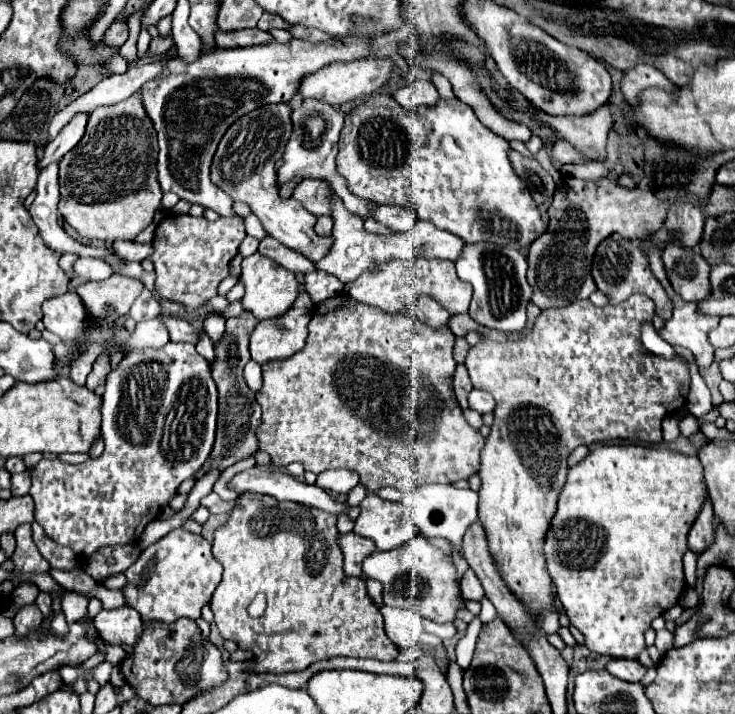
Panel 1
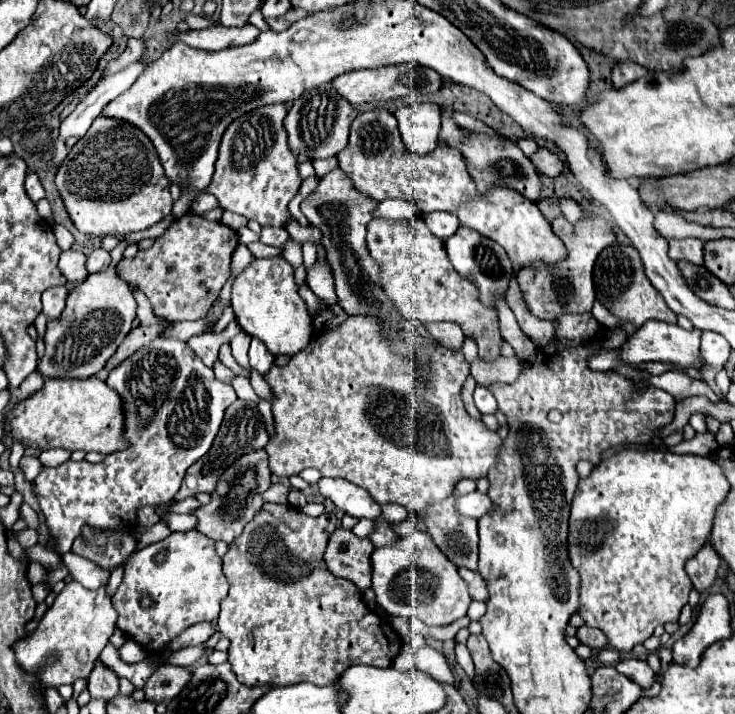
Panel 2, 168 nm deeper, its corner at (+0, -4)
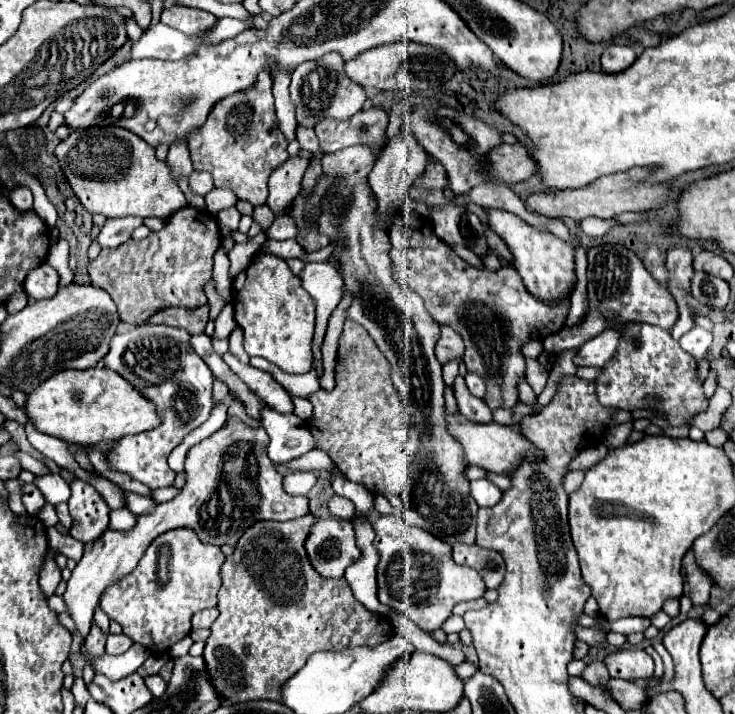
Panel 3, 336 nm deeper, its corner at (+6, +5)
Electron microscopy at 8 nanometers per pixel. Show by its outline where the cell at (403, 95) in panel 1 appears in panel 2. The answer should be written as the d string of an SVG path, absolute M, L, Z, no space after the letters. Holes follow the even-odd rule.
M432 103L404 105L396 113L402 139L412 155L428 155L436 149L440 129L440 107Z

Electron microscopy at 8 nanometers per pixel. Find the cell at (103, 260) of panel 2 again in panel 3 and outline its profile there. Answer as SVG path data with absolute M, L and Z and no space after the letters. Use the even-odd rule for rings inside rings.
M126 216L126 218L110 218L106 220L104 228L98 234L98 244L100 248L116 248L120 244L124 244L132 230L142 226L142 218L134 218L134 216Z

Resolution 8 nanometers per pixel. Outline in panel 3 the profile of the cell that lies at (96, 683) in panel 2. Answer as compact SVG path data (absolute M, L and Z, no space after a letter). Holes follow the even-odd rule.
M92 626L92 630L90 630L84 646L88 650L88 656L92 656L92 658L104 656L106 654L106 634L100 632L98 626Z

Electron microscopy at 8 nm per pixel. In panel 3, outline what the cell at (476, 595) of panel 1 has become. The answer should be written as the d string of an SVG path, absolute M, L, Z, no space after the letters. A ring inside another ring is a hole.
M458 544L452 548L452 556L456 564L476 568L480 572L486 588L498 588L504 578L504 560L496 550L486 550L480 546L464 546Z

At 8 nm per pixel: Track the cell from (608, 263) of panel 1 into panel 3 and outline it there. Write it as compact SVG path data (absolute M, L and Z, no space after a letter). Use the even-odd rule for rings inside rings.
M602 244L588 250L588 302L590 312L586 322L578 328L560 330L552 336L546 336L542 340L546 352L558 354L570 348L580 348L584 342L610 328L610 322L604 318L606 310L612 310L620 318L620 322L648 322L664 330L670 330L678 320L678 306L672 294L654 280L632 250L620 244Z

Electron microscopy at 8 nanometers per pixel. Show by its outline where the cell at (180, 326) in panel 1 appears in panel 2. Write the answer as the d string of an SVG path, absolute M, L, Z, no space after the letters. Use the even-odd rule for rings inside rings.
M232 321L224 333L202 333L196 337L188 339L188 345L194 349L194 353L208 365L214 367L214 363L218 361L218 349L224 341L230 341L236 333L240 333L240 325L236 321Z

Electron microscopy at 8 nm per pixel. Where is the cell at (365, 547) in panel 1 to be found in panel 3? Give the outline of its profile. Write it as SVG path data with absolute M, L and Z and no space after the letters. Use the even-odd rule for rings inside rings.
M318 520L306 540L306 552L312 566L324 578L342 578L344 570L362 558L356 546L354 528L348 520Z

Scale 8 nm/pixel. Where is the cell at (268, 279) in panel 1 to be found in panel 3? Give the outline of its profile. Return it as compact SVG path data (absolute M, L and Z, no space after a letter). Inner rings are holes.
M274 254L254 256L250 266L234 278L232 288L236 322L244 332L250 356L262 356L288 374L304 374L312 366L314 302L288 264Z

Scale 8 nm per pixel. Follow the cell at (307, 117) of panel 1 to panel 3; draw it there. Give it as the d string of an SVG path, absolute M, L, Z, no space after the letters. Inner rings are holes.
M336 52L326 54L316 62L304 62L296 68L296 72L292 72L290 100L296 108L296 120L300 128L316 128L316 124L320 124L320 120L324 118L348 120L362 108L366 98L368 96L364 88L354 84L344 74L344 60Z

